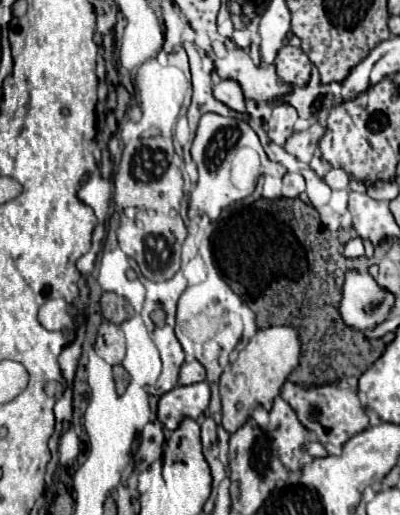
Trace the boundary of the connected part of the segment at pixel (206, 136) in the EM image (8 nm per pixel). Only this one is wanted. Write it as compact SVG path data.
M208 112L200 118L198 132L192 142L192 160L198 166L200 178L190 194L190 218L206 214L216 220L232 202L254 192L256 180L262 174L262 144L248 122Z

